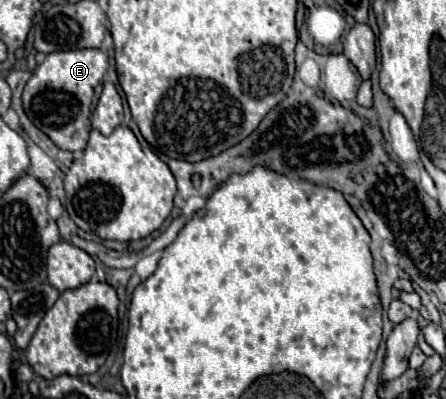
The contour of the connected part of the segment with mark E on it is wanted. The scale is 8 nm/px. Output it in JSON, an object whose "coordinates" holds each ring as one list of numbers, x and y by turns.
{"coordinates":[[101,49,55,51,45,57,33,71,23,89,23,109,27,117,59,147,67,151,83,151,91,131,91,111,97,99,97,87,103,83,109,61]]}

